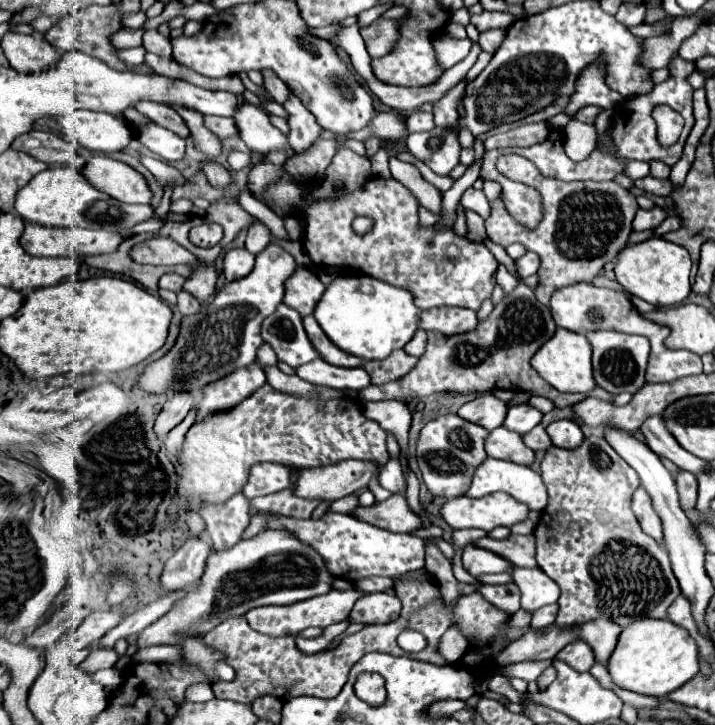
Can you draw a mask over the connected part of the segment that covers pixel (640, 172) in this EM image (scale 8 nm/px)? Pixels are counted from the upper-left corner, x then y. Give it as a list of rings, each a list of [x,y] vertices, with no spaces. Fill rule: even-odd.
[[[632,161],[632,163],[624,163],[624,175],[630,177],[632,181],[640,179],[640,177],[646,177],[648,175],[648,163],[644,161]]]

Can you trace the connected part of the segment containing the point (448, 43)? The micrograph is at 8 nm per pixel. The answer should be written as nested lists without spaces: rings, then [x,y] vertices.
[[[438,35],[434,39],[434,49],[436,49],[436,55],[438,55],[438,63],[448,69],[452,65],[456,65],[458,61],[462,61],[468,51],[472,47],[472,41],[466,37],[466,39],[452,39],[448,35]]]

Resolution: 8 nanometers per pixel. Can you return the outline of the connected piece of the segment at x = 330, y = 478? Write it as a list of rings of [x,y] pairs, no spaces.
[[[346,459],[328,467],[300,471],[296,483],[296,495],[306,499],[334,501],[352,495],[360,489],[368,489],[368,483],[378,471],[378,463]]]

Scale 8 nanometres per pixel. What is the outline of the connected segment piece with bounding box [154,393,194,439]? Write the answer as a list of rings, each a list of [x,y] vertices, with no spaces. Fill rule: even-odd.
[[[172,393],[154,423],[154,433],[160,439],[164,439],[188,415],[192,405],[194,405],[192,393]]]

